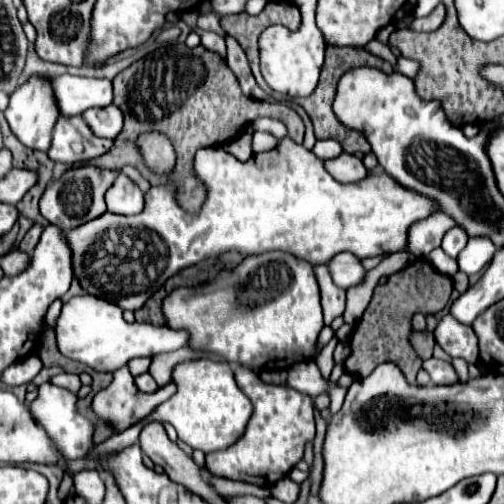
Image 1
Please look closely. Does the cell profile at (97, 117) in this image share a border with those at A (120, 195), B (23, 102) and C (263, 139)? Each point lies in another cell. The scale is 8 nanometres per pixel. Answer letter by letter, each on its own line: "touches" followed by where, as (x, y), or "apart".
A: apart
B: apart
C: apart

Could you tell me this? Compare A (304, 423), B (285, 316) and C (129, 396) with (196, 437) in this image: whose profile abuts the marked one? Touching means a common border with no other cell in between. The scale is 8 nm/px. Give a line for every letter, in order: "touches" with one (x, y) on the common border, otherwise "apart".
A: touches (249, 417)
B: touches (221, 361)
C: touches (153, 409)

